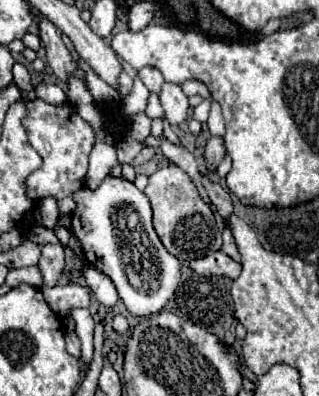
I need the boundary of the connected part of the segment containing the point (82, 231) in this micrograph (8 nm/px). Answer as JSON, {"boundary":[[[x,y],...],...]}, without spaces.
{"boundary":[[[108,175],[96,189],[90,189],[84,185],[84,187],[80,187],[80,191],[74,191],[72,199],[76,203],[76,209],[72,213],[70,231],[82,243],[86,261],[94,269],[102,271],[104,275],[108,275],[112,279],[120,299],[124,301],[126,309],[132,315],[148,317],[152,313],[158,313],[168,303],[168,299],[172,299],[172,295],[178,287],[180,261],[174,255],[170,255],[166,251],[166,247],[162,245],[162,241],[158,239],[158,235],[152,227],[152,209],[150,209],[148,197],[140,189],[136,189],[134,183],[130,183],[122,177]]]}

